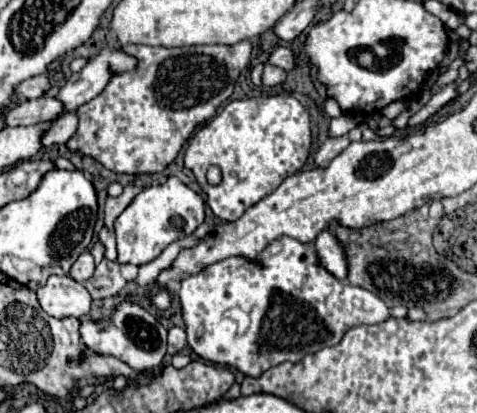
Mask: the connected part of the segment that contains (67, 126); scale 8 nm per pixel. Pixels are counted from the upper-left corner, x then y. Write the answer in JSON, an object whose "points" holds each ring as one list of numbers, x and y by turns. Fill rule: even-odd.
{"points":[[66,113,54,119,54,123,50,123,50,127,42,133,42,145,50,147,50,145,66,143,74,135,76,127,78,127,78,119,74,113]]}

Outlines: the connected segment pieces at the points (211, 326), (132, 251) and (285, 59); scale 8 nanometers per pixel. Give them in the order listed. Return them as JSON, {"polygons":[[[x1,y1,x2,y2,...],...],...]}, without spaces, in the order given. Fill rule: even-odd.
{"polygons":[[[290,237,266,247,258,263,228,257,184,279,180,303,190,349,200,359,234,367,246,377,258,377,286,361,298,363,322,347,338,345,350,327,382,323,390,317,390,309,374,293,340,283,320,267,314,243,304,245],[232,307,240,307,250,315,244,333,240,333,236,321,224,317,224,311]],[[170,177,164,185,146,187,134,201,122,211,114,223,118,243,118,263,146,265,156,259,170,243,192,235,204,223,202,197,186,187,178,177]],[[278,47,278,49,270,55,268,63,276,65,276,67,282,67,282,69,286,69,286,71,292,71,292,69,298,67,298,65,296,65,296,59,294,59,294,53,292,53,288,47]]]}

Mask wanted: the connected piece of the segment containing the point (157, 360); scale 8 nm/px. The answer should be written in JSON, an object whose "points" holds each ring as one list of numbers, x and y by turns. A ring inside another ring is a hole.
{"points":[[134,303,118,305,110,321,84,321,80,327,82,343,88,349,100,355,118,357,136,371,158,371,162,367,162,361,168,351,166,335,168,331,162,327,162,323,152,313]]}

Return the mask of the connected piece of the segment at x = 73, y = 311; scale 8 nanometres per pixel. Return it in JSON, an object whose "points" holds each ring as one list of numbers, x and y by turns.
{"points":[[52,275,44,287,38,287,36,295,40,307,56,319,64,317,82,319,90,311,90,301,92,301,90,293,82,283,74,281,70,275,62,277]]}

